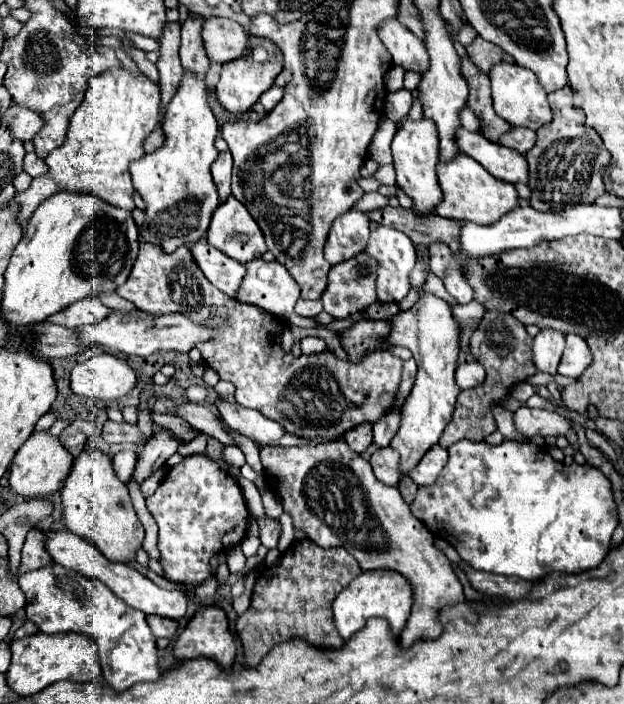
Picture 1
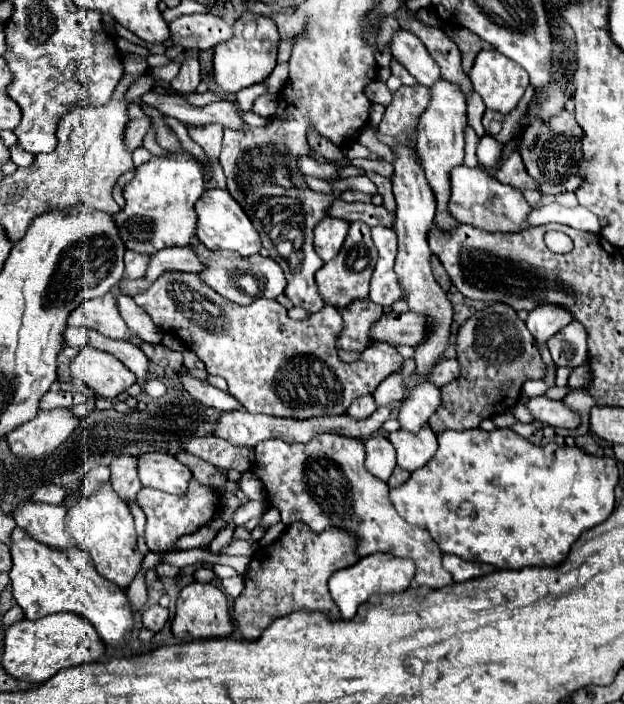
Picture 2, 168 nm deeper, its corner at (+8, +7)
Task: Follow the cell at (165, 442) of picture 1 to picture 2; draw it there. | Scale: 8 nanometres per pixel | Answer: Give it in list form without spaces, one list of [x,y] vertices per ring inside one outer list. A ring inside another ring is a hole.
[[[119,456],[109,464],[109,484],[117,492],[117,496],[127,504],[137,502],[137,492],[141,490],[141,482],[135,470],[135,458],[137,456]]]

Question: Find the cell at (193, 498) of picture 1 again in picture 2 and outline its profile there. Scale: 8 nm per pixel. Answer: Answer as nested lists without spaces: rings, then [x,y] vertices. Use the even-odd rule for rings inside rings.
[[[193,478],[191,486],[189,486],[189,490],[187,490],[187,494],[183,498],[175,498],[175,496],[171,496],[167,492],[161,492],[161,490],[143,488],[139,492],[137,502],[139,502],[139,506],[143,508],[143,512],[147,516],[145,544],[149,546],[151,552],[161,552],[161,550],[173,548],[173,544],[175,544],[177,538],[181,538],[185,534],[193,534],[201,526],[205,526],[209,520],[213,520],[213,516],[219,512],[221,496],[213,488],[207,488],[207,486],[199,484]]]

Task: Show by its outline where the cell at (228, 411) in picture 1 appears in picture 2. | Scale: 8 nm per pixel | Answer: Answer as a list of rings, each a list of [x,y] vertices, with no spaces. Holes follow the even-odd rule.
[[[179,368],[179,370],[177,370],[177,376],[179,376],[183,388],[185,388],[195,400],[199,400],[201,404],[205,404],[205,406],[209,406],[209,408],[215,408],[215,410],[227,410],[227,412],[241,408],[241,404],[239,404],[235,398],[231,398],[231,394],[213,388],[213,386],[211,386],[209,382],[205,382],[205,380],[193,378],[193,376],[187,372],[187,368]]]

